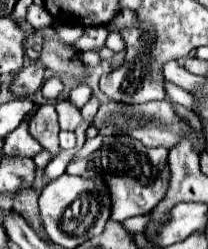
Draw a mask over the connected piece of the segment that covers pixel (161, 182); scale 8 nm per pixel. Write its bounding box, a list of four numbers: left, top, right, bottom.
[66,135,170,221]

